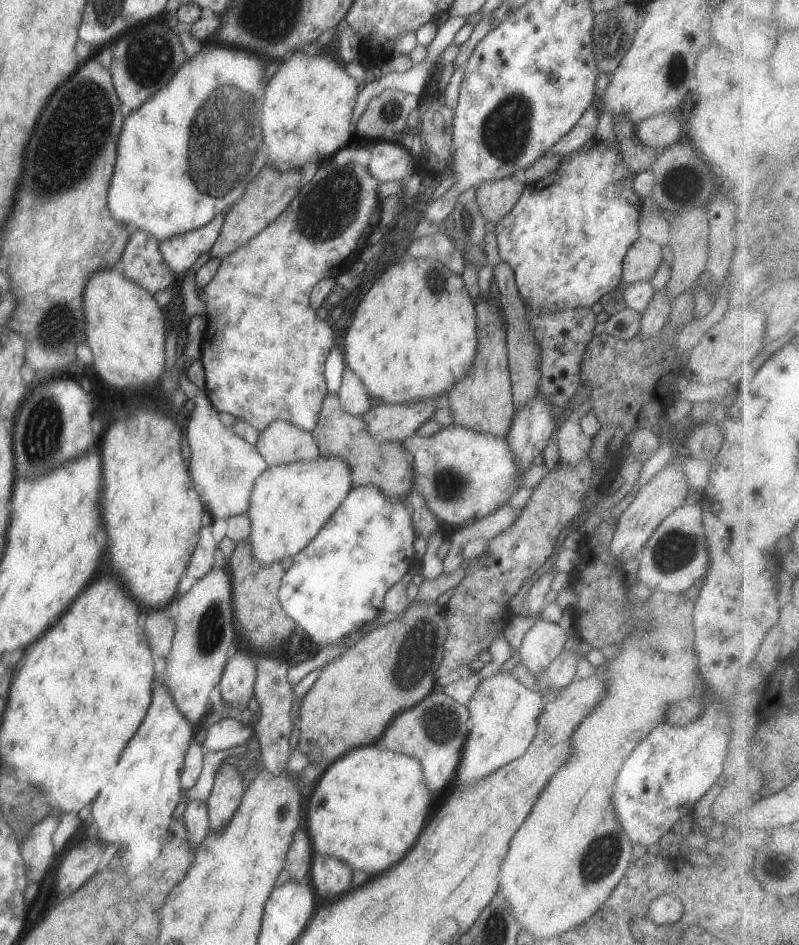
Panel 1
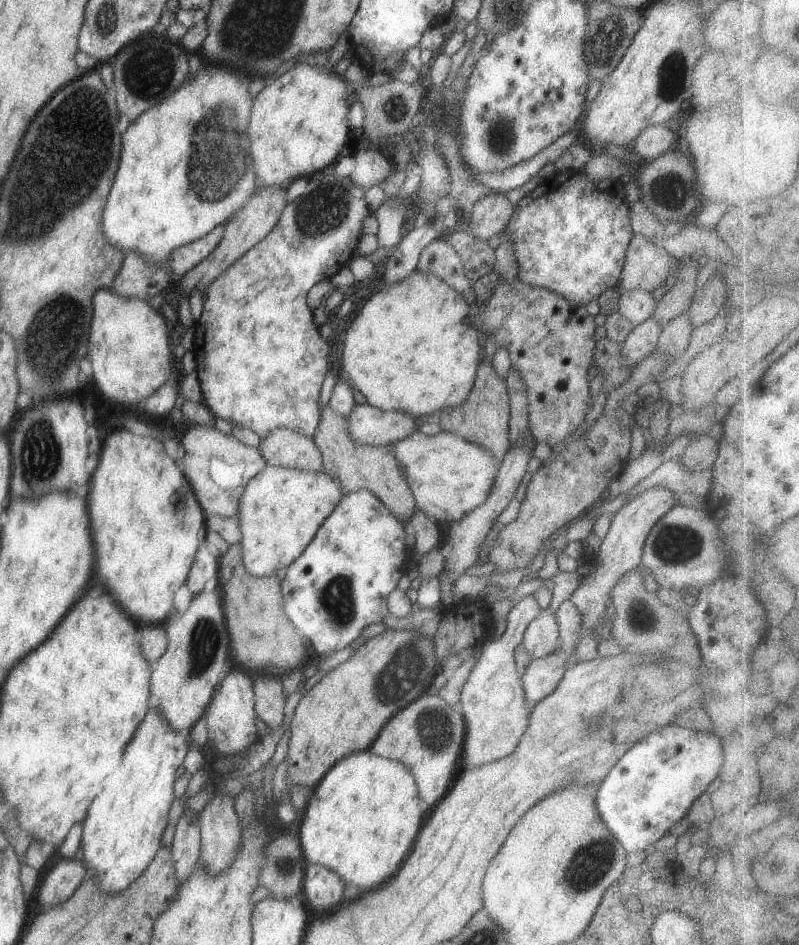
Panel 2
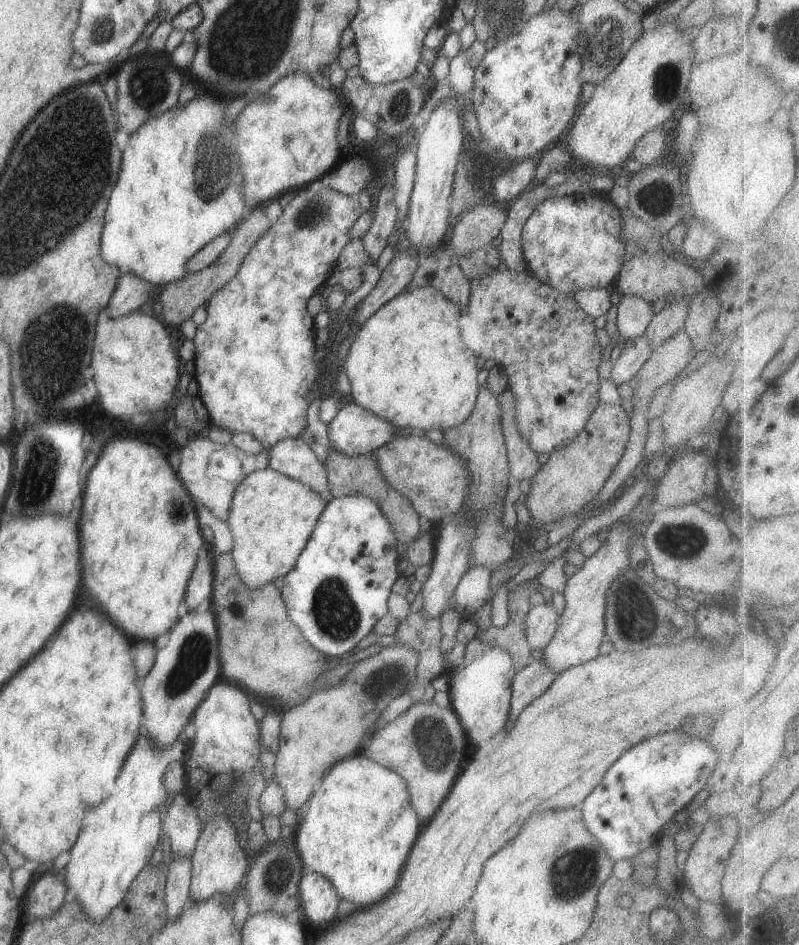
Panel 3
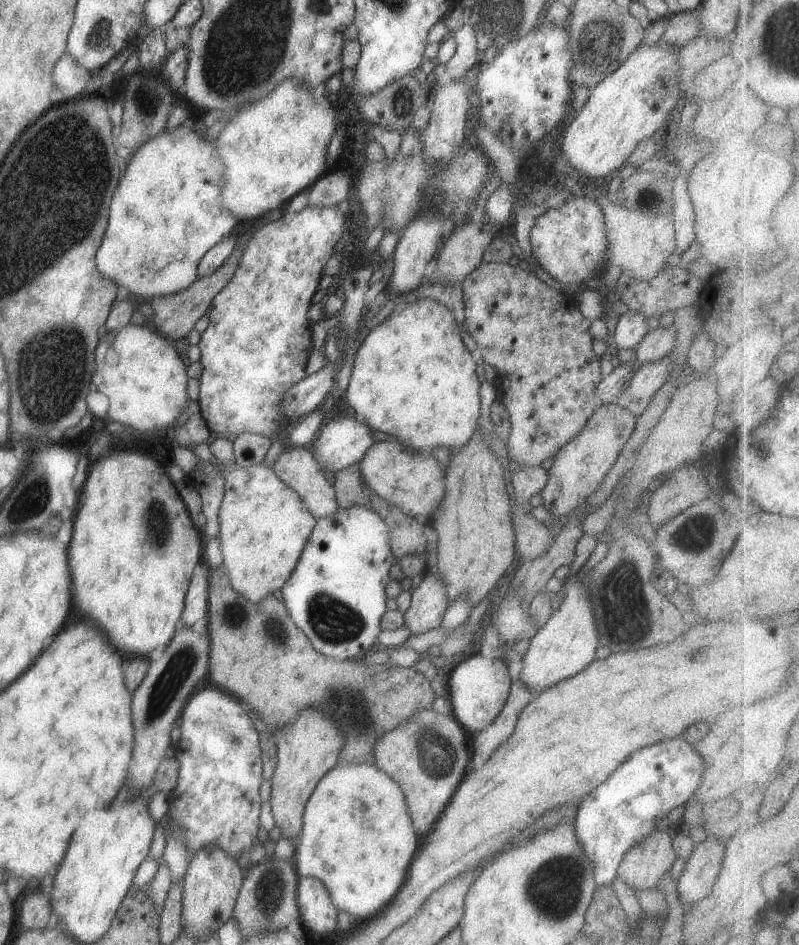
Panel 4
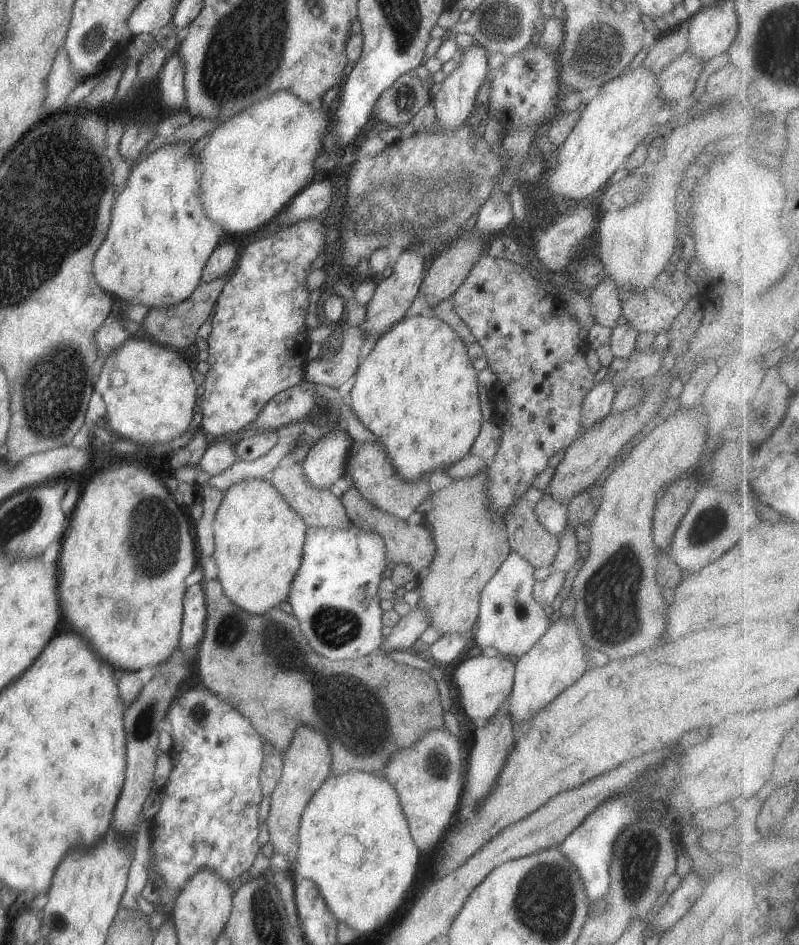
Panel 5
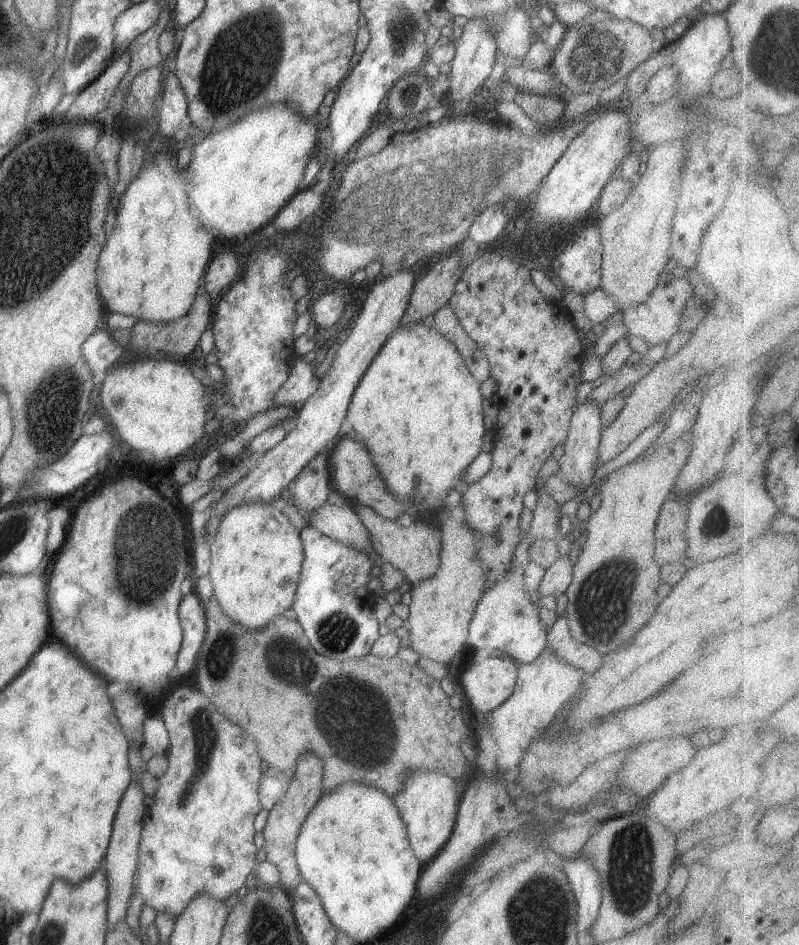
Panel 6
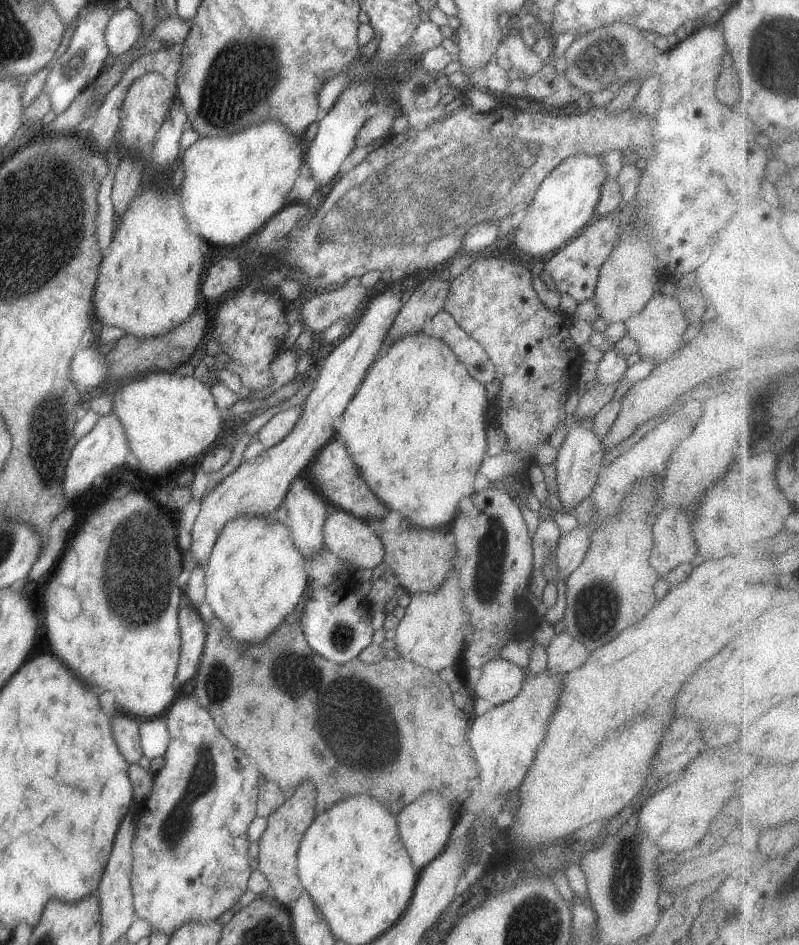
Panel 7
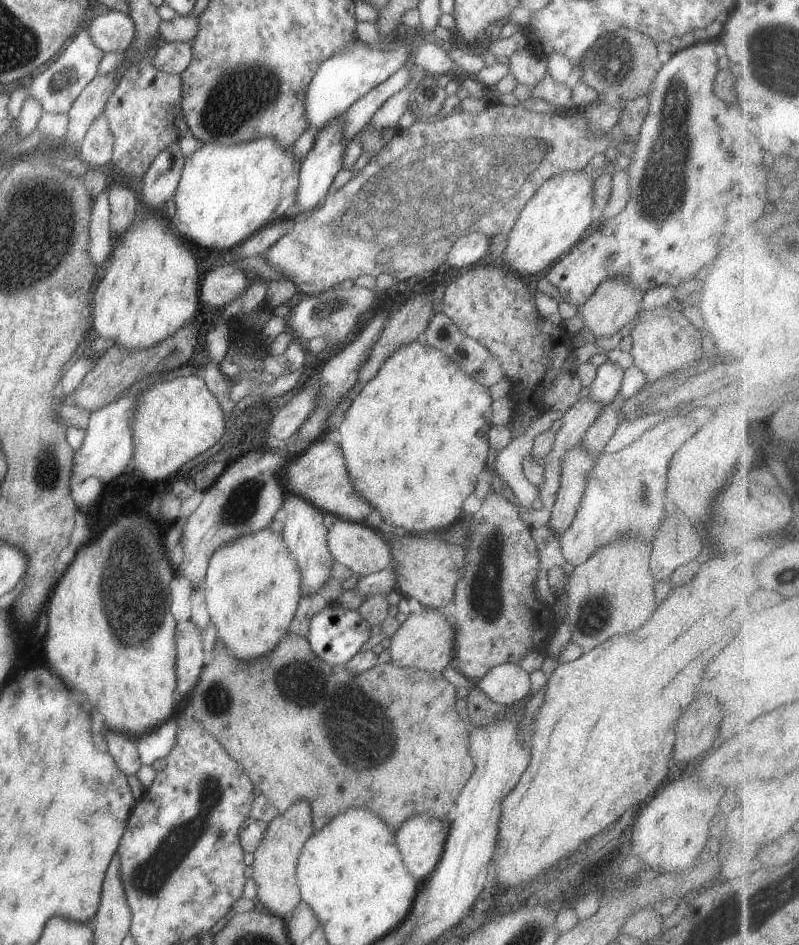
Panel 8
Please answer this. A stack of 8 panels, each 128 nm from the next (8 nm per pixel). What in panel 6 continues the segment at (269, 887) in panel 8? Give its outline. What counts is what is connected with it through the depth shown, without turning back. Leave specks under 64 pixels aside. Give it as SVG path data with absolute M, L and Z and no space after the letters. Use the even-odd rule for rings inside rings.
M306 754L304 758L300 756L295 765L295 772L289 778L288 790L280 801L276 802L269 810L266 826L264 827L264 852L266 861L274 864L280 872L280 880L276 888L281 887L289 892L301 883L302 878L295 857L295 846L301 826L310 810L316 806L316 803L322 798L324 766L320 758Z

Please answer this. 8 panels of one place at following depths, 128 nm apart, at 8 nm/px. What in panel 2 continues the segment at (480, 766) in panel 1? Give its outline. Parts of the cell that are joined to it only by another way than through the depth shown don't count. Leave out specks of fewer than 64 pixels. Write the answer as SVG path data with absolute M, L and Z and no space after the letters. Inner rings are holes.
M534 595L526 596L517 603L509 604L503 615L506 617L506 632L498 640L489 639L482 644L482 651L476 657L475 666L464 682L459 695L460 710L465 719L465 738L461 759L466 769L502 759L514 751L524 730L528 730L531 708L526 702L521 677L514 663L516 646L522 643L523 634L542 609Z

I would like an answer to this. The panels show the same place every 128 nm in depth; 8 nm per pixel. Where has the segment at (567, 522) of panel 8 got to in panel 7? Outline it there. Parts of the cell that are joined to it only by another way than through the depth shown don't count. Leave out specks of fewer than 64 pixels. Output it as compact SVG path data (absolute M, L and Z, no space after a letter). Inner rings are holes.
M576 419L575 421L568 421L567 425L567 435L553 464L556 469L556 484L558 486L556 495L562 504L562 511L574 513L575 508L593 493L599 472L608 456L602 448L603 440L599 439L594 432L592 419Z

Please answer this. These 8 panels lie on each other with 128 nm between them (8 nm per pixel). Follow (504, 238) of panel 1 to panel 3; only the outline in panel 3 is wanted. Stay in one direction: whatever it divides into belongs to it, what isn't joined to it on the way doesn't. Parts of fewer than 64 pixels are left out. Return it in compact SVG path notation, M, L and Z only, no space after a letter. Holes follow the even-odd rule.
M578 194L546 199L524 224L521 246L526 271L561 294L574 296L581 289L611 289L623 266L625 243L619 236L619 214L614 202L605 195Z

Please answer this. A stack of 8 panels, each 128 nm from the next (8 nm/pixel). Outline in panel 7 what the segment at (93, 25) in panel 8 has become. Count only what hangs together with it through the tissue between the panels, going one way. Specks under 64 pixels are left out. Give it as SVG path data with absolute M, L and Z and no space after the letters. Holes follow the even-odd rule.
M134 8L116 11L104 30L106 44L114 58L126 54L136 44L142 28L142 18Z

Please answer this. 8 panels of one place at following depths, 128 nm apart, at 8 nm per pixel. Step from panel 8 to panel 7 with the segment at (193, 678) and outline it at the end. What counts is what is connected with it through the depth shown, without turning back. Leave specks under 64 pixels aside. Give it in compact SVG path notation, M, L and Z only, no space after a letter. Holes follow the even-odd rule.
M185 606L177 612L181 636L181 651L177 666L175 688L179 690L200 666L205 645L206 623L192 606Z

